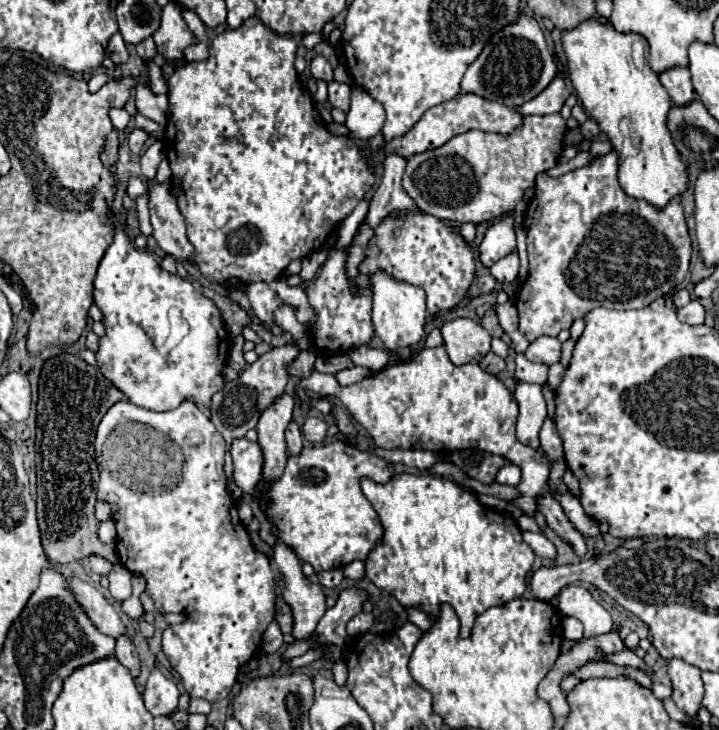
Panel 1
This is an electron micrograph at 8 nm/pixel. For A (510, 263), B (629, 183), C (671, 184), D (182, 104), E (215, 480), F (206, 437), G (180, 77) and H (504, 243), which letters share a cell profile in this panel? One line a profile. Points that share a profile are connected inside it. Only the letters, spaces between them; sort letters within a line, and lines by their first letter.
A
B C
D G
E F
H

